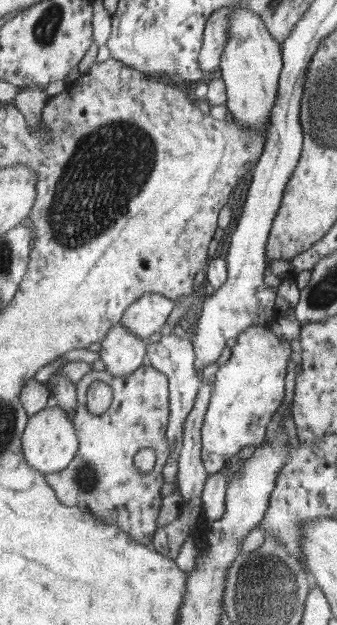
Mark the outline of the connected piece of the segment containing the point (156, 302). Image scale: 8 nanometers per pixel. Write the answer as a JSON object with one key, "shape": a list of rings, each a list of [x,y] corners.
{"shape":[[[159,293],[144,294],[126,311],[121,323],[144,340],[159,333],[177,303]]]}

